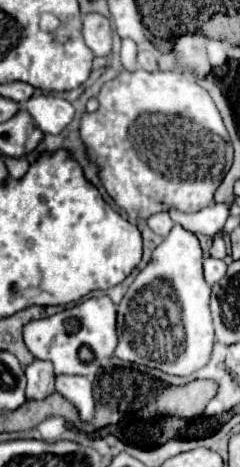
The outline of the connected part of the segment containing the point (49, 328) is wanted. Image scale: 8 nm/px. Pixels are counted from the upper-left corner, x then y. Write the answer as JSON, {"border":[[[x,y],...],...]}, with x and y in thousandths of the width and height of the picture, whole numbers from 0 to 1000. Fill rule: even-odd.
{"border":[[[383,636],[233,675],[100,696],[100,734],[142,769],[208,773],[233,803],[358,803],[392,807],[400,794],[475,760],[483,722],[483,653],[458,636]]]}

